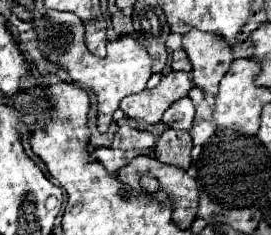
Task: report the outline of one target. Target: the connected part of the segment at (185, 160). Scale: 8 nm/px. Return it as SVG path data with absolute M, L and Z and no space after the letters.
M168 129L158 137L158 145L154 149L154 157L166 165L176 165L188 169L192 165L192 137L188 131Z

